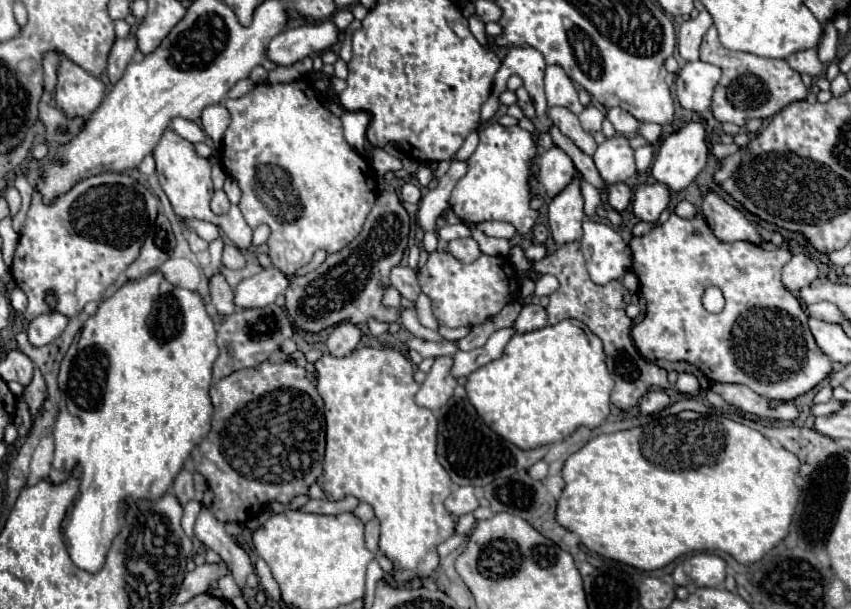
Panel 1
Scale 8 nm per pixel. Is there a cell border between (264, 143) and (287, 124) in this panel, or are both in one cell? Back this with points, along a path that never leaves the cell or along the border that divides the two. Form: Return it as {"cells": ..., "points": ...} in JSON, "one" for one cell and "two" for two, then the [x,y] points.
{"cells":"one","points":[[277,132]]}

